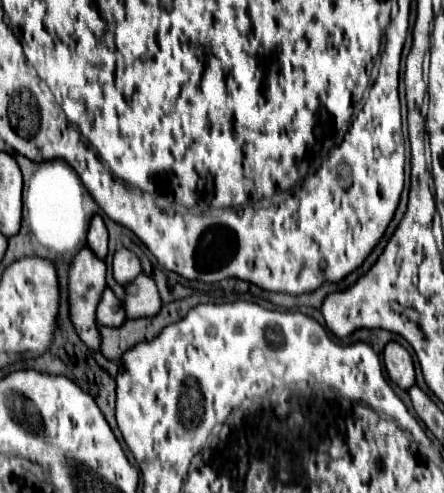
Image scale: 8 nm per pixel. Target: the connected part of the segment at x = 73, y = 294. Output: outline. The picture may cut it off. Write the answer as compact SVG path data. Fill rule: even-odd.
M84 247L74 257L70 267L70 317L80 335L80 339L92 349L100 351L100 329L96 325L96 305L100 303L100 293L106 289L106 263L92 253L92 249Z

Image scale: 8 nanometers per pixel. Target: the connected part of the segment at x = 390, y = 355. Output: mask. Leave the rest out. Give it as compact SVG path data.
M392 341L384 347L384 365L390 379L398 387L410 389L414 385L414 363L410 353L400 343Z

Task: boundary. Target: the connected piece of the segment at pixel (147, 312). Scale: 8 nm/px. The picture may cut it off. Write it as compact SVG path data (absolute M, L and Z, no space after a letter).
M140 275L126 285L126 313L128 317L154 317L160 307L162 299L158 287L150 275Z

